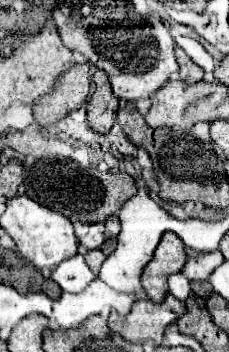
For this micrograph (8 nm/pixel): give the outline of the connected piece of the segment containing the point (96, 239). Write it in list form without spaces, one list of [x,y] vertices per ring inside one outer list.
[[[104,223],[90,225],[90,231],[80,239],[86,249],[98,249],[104,243]]]

